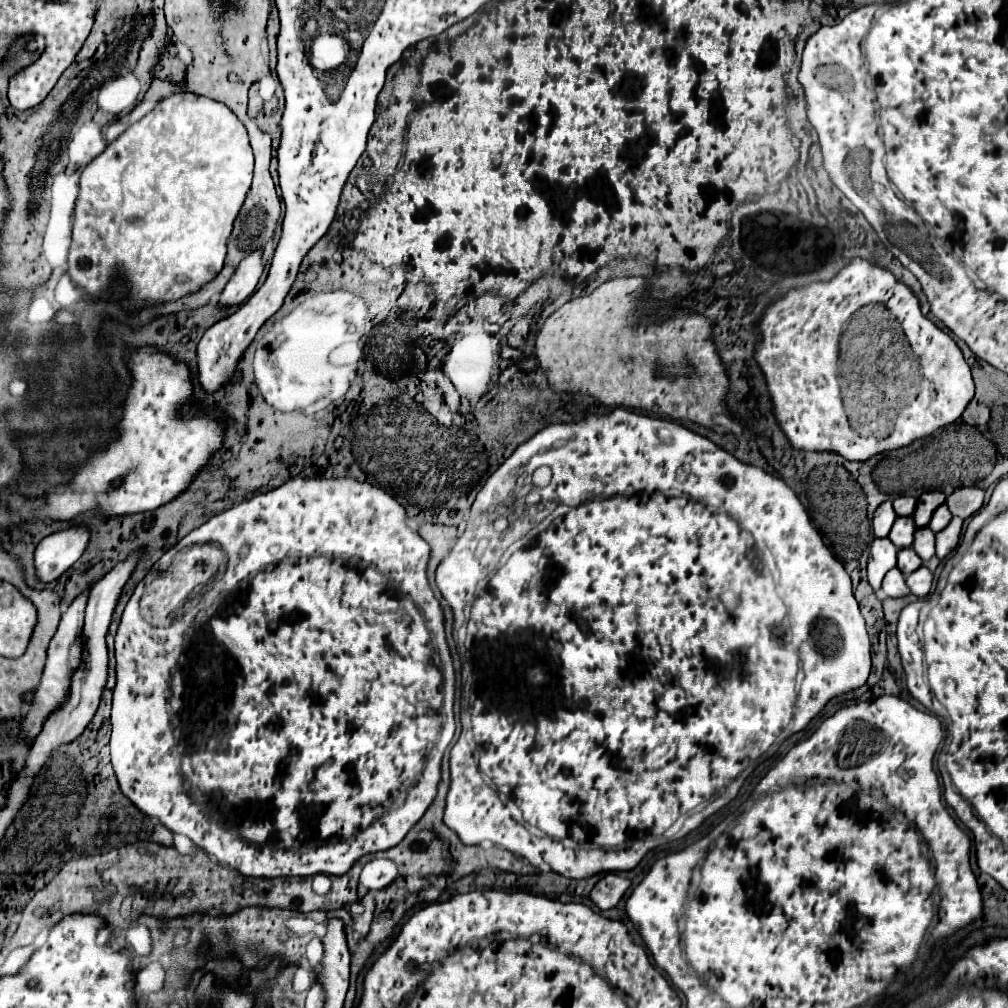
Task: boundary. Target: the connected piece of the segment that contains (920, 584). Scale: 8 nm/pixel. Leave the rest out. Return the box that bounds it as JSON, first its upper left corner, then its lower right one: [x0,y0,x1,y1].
[906,566,932,598]

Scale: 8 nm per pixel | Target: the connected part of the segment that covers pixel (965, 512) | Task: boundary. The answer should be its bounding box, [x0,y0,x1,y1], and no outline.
[946,486,984,518]

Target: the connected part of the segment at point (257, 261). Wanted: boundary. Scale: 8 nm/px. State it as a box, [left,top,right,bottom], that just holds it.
[218,250,264,308]

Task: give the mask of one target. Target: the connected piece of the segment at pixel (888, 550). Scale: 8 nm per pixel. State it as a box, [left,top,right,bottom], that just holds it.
[868,538,898,592]

